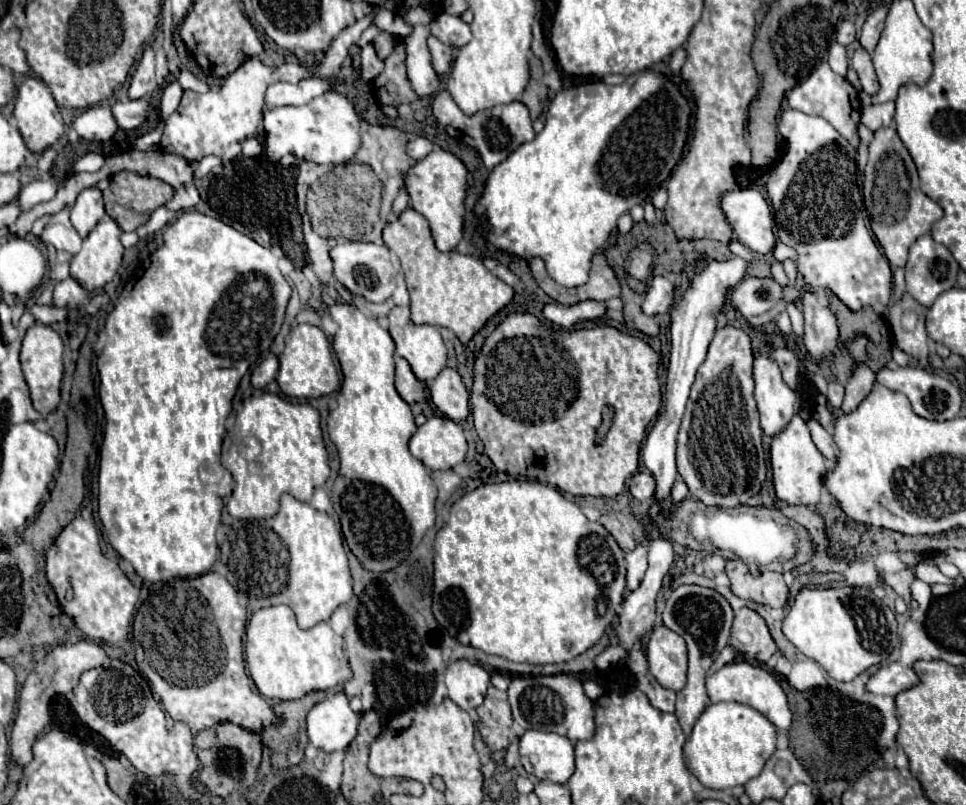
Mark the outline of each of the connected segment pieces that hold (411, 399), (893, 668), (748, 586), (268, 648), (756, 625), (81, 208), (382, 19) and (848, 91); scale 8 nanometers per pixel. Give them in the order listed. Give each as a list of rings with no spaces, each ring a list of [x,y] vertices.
[[[395,356],[395,388],[409,404],[415,404],[427,396],[427,386],[415,378],[409,362],[399,356]]]
[[[891,662],[881,666],[867,682],[867,692],[875,696],[897,696],[899,692],[915,686],[919,682],[917,674],[909,666],[901,666],[899,662]]]
[[[731,560],[727,564],[727,576],[731,580],[733,594],[739,598],[747,598],[747,600],[753,600],[753,602],[765,604],[765,606],[769,604],[771,608],[783,608],[787,604],[789,590],[787,590],[787,584],[783,580],[783,574],[779,574],[779,572],[763,572],[761,576],[753,576],[741,560]]]
[[[279,604],[253,612],[246,629],[246,668],[265,698],[299,700],[315,690],[335,690],[353,678],[351,666],[343,654],[343,638],[327,622],[301,630],[289,606]]]
[[[741,608],[735,614],[729,644],[739,654],[757,662],[767,662],[777,652],[777,646],[765,626],[765,620],[749,608]]]
[[[87,188],[77,196],[75,206],[71,208],[71,224],[79,232],[81,238],[85,238],[97,222],[105,216],[103,208],[103,196],[95,188]]]
[[[375,6],[375,22],[373,24],[379,26],[381,30],[385,30],[385,32],[397,36],[397,38],[405,38],[411,32],[409,24],[403,22],[401,16],[395,16],[389,10],[379,10],[377,6]]]
[[[821,64],[807,80],[803,80],[793,90],[789,90],[787,92],[787,102],[795,110],[801,110],[805,114],[813,114],[813,116],[821,116],[821,118],[829,120],[845,138],[851,138],[857,132],[859,94],[843,76],[835,74],[829,68],[829,64]]]

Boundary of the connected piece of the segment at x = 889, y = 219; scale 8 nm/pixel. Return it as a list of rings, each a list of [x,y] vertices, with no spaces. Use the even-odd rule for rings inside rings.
[[[879,128],[873,134],[873,140],[869,144],[869,160],[865,166],[863,198],[865,208],[871,216],[871,228],[885,256],[889,258],[891,266],[899,268],[905,266],[909,246],[915,242],[915,238],[927,234],[933,222],[943,216],[941,206],[921,192],[911,154],[903,146],[895,128]]]

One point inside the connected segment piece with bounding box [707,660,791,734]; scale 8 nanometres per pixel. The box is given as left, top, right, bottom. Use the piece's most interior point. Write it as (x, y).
(742, 682)

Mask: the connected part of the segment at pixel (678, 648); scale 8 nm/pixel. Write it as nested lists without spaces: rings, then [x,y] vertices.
[[[667,626],[653,628],[647,640],[647,662],[651,674],[661,686],[679,692],[685,686],[687,674],[687,646],[685,640]]]

